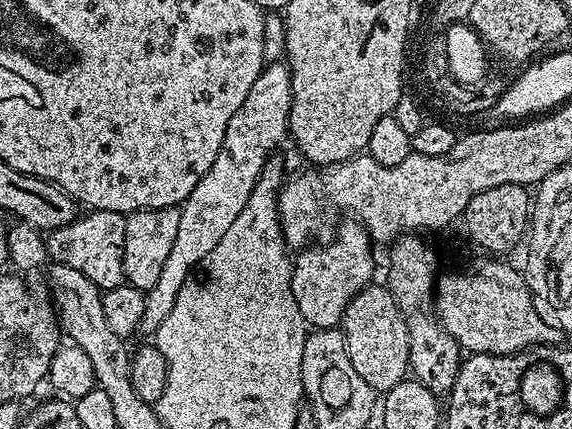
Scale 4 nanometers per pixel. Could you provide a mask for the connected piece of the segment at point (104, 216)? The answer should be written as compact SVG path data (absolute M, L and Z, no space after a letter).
M89 210L78 215L77 219L67 222L67 226L45 236L48 259L53 264L79 270L79 274L91 278L91 282L95 282L95 286L102 290L126 283L123 270L123 254L127 242L125 217L126 213L111 210Z

